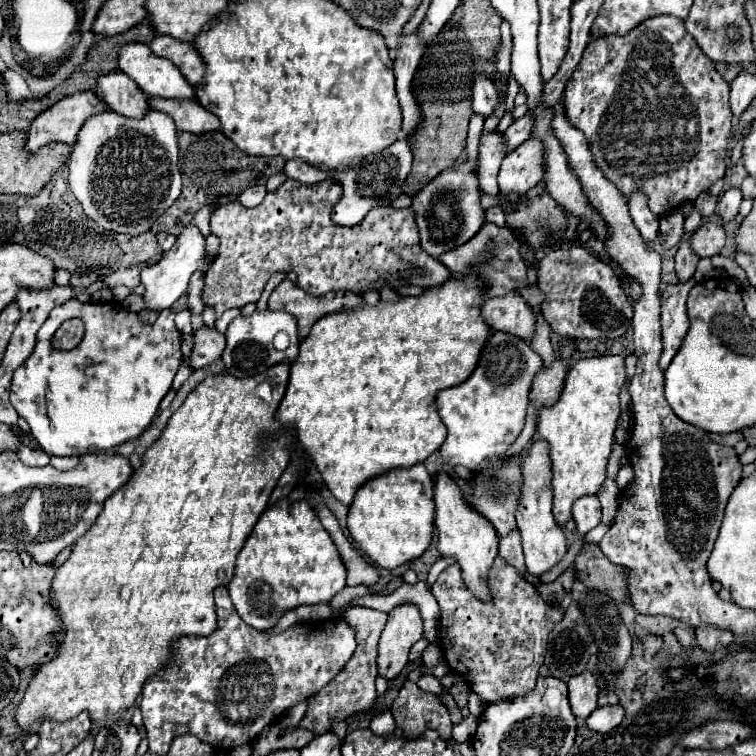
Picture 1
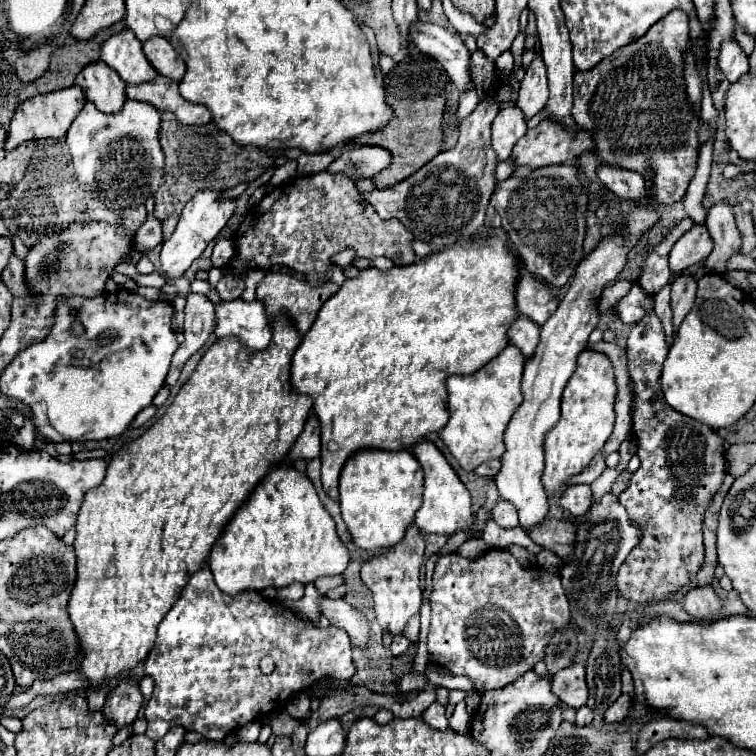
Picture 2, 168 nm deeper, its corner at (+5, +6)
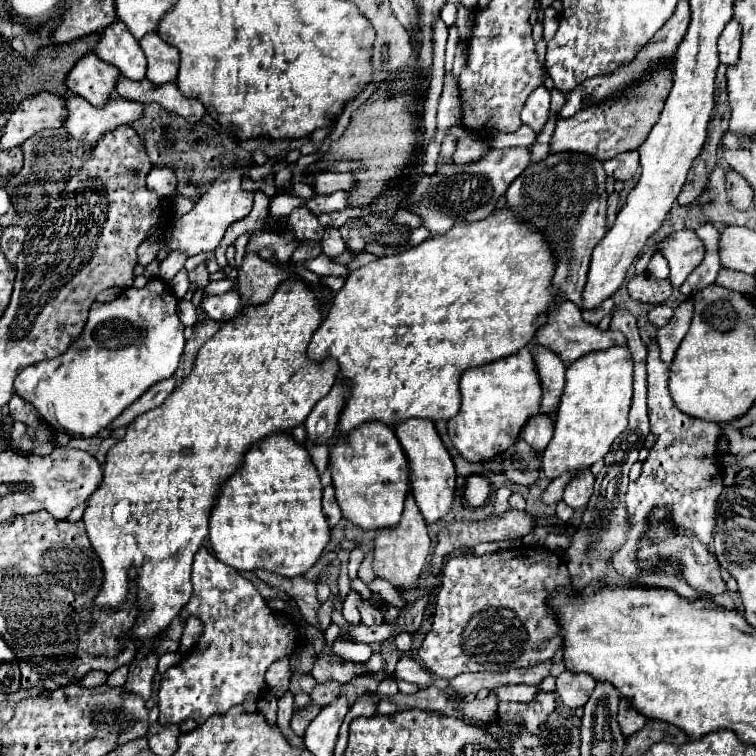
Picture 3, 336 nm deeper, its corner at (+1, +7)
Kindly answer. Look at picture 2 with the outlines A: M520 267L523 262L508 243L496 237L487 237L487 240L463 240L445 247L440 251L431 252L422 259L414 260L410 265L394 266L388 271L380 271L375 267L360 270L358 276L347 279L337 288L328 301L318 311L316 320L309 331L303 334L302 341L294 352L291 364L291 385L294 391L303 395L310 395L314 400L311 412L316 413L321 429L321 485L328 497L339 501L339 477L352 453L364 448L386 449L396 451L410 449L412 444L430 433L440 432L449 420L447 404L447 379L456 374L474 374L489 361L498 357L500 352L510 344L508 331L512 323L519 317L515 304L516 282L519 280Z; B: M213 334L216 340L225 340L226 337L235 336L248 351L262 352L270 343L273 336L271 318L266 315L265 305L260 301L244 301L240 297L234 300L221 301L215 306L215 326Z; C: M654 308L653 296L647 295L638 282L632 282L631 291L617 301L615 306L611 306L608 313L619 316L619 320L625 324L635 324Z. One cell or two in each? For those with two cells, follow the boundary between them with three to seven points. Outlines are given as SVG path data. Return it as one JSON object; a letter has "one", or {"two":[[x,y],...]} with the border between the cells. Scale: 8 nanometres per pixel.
{"A":"one","B":"one","C":"one"}

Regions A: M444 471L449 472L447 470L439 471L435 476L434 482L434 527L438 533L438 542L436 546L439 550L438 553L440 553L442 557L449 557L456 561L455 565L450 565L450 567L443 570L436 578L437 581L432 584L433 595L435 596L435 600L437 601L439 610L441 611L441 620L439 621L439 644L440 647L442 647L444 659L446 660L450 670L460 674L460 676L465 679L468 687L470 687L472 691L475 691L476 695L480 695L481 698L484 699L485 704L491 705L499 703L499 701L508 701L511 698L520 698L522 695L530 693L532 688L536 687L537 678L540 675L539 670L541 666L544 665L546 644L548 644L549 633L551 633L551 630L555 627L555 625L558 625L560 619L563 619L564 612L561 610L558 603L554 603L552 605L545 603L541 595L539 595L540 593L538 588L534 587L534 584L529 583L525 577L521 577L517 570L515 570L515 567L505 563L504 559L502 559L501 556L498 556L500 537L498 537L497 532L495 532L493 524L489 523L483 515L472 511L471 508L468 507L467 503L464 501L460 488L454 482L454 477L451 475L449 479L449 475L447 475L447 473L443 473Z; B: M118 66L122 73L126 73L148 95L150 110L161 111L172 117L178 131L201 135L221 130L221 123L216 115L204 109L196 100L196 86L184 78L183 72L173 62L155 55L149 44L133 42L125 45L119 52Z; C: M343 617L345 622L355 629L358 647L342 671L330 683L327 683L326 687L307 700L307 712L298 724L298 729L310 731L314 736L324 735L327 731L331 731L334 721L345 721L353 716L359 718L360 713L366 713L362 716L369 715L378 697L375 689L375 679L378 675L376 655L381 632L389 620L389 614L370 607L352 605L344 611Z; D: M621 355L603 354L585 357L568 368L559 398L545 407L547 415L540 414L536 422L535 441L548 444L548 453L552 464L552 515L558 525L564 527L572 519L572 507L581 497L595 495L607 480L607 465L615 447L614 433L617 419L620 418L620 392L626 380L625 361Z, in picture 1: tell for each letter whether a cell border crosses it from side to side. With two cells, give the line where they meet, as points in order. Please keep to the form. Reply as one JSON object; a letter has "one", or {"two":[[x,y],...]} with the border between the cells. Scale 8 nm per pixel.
{"A":{"two":[[497,555],[487,575],[491,593],[488,602],[479,599],[463,584],[456,563]]},"B":{"two":[[149,97],[160,96],[163,98],[195,100]]},"C":"one","D":"one"}

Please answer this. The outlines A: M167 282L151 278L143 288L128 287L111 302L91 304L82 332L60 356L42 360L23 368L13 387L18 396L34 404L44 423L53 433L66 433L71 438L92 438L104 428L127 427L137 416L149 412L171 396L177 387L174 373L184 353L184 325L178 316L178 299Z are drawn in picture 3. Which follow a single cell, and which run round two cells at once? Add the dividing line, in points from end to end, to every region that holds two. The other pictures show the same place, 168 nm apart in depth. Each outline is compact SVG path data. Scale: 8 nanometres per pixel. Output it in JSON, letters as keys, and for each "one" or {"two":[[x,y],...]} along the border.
{"A":{"two":[[174,376],[172,375],[155,383],[136,399],[109,427]]}}

